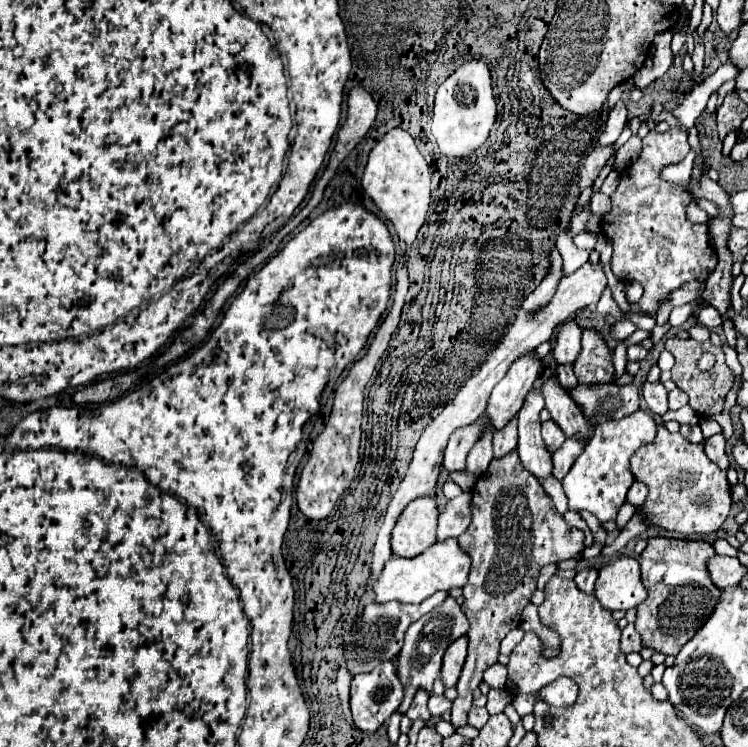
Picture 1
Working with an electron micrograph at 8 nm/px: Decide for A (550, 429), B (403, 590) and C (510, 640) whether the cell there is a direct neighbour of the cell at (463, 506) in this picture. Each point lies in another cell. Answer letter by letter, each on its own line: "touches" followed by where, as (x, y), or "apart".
A: apart
B: touches (447, 538)
C: apart

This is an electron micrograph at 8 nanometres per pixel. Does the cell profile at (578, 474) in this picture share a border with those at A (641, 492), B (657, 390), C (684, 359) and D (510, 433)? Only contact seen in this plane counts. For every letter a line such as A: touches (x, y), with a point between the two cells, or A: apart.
A: touches (629, 490)
B: touches (648, 410)
C: apart
D: apart

